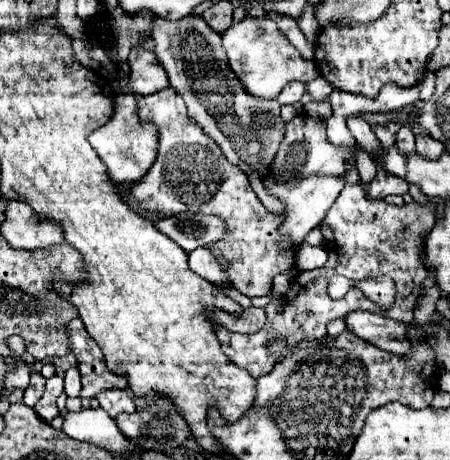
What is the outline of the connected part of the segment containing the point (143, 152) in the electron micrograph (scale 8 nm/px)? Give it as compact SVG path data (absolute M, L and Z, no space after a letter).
M123 92L115 98L113 118L91 134L91 146L97 150L99 158L105 160L111 178L115 182L127 184L127 182L137 182L139 178L143 178L147 170L153 166L157 148L159 148L159 136L157 136L157 128L151 122L139 120L135 96Z

